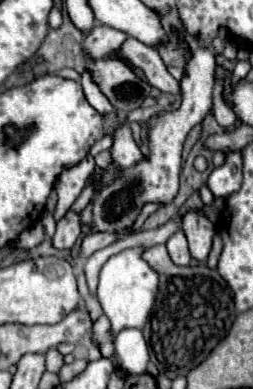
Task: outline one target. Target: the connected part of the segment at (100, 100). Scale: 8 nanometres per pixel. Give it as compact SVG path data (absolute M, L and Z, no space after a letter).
M86 68L86 70L82 72L82 80L80 80L80 82L82 82L82 88L84 88L84 94L86 94L88 102L90 102L102 116L108 116L108 114L112 114L112 112L118 114L118 110L110 104L110 100L102 94L100 86L94 82L90 68Z

